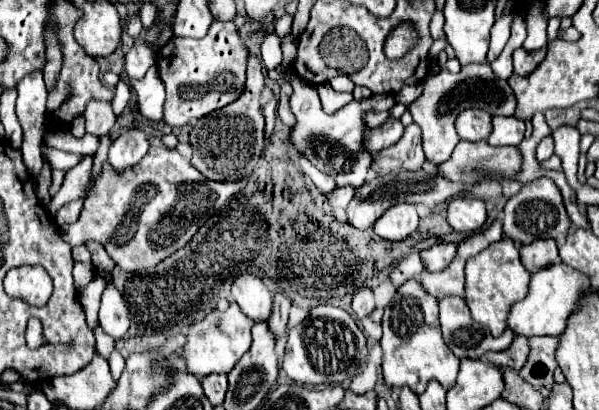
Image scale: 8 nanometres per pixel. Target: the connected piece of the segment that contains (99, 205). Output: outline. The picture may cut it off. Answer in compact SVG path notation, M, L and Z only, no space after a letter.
M150 148L134 168L124 170L120 176L106 162L92 194L84 200L78 222L68 224L60 234L72 246L86 240L100 242L122 270L152 268L192 240L208 218L208 204L216 204L216 210L220 210L228 198L247 185L250 177L212 184L176 150Z

